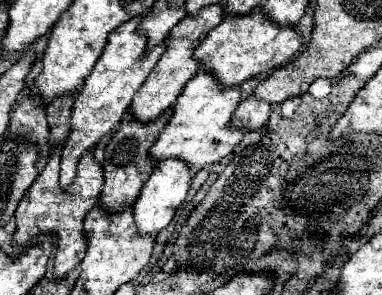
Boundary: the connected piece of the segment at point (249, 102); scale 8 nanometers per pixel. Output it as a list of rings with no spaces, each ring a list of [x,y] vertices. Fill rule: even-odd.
[[[248,96],[240,102],[240,106],[236,110],[234,124],[242,126],[246,130],[256,130],[256,128],[260,128],[268,122],[270,112],[272,112],[272,108],[270,108],[268,102],[260,100],[256,96]]]

